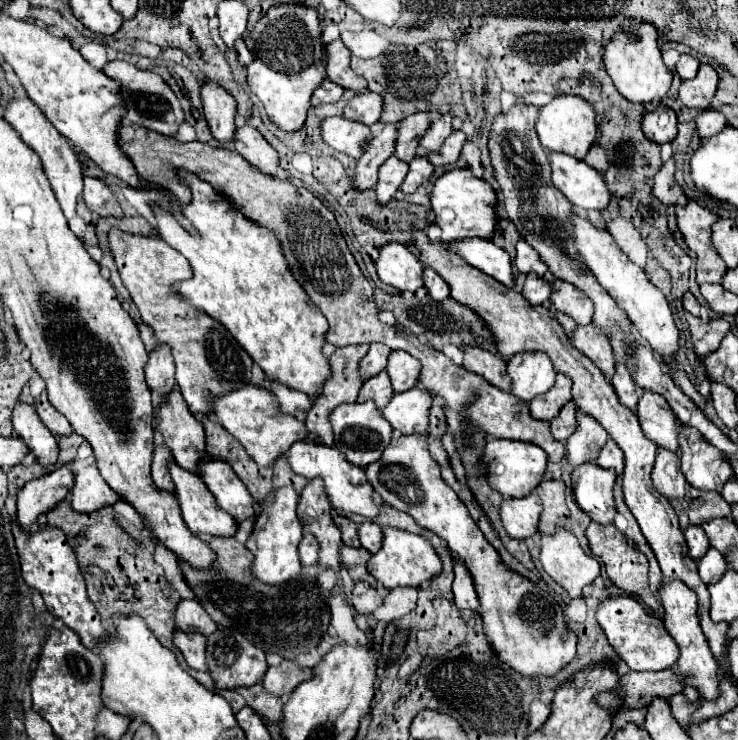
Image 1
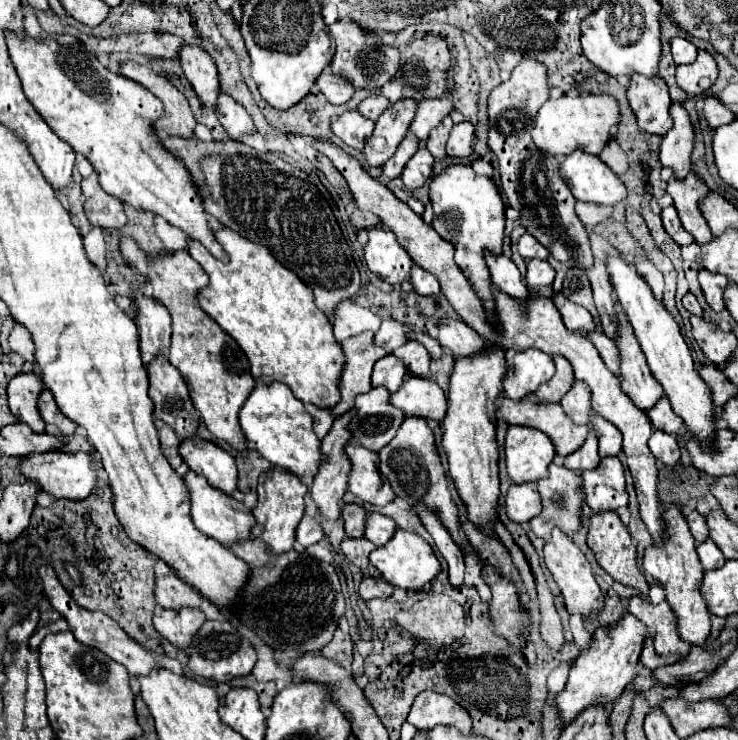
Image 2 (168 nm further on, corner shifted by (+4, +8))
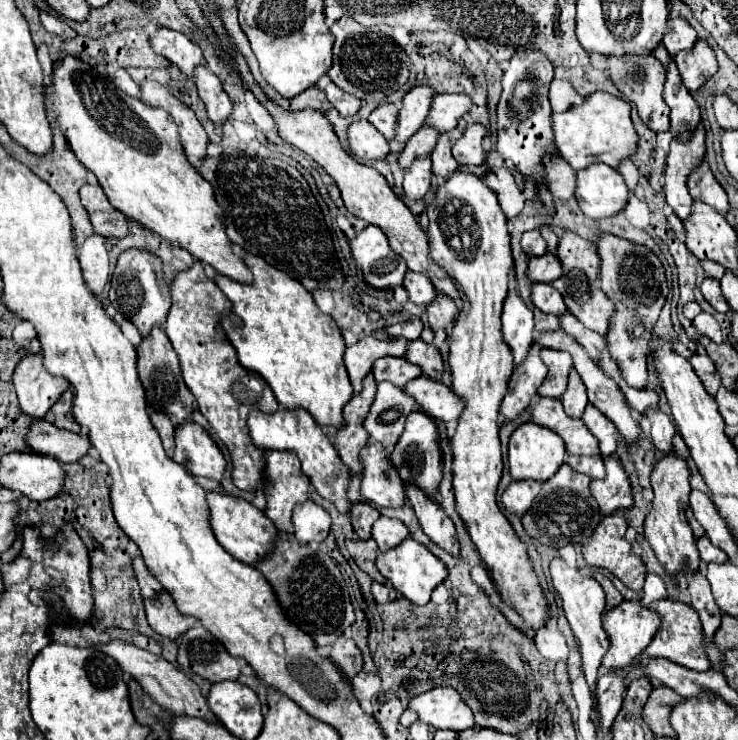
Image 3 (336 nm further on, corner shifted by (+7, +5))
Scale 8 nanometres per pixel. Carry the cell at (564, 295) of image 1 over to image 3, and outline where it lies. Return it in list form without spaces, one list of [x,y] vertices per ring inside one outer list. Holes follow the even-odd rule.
[[[565,271],[557,281],[551,283],[561,295],[567,309],[591,331],[607,335],[609,321],[615,313],[613,301],[599,289],[597,283],[589,281],[583,271]]]

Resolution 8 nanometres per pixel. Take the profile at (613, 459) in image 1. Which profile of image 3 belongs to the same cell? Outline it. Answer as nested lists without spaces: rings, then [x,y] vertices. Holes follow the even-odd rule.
[[[587,403],[581,419],[589,427],[589,431],[599,439],[601,455],[611,455],[617,449],[617,429],[609,417],[605,417],[595,405]]]

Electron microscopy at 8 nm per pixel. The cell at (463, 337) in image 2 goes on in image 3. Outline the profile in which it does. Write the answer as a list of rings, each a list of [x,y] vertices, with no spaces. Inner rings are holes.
[[[437,293],[433,303],[427,305],[427,323],[433,331],[445,331],[449,335],[449,331],[453,329],[455,317],[457,317],[457,305],[451,297],[443,293]]]

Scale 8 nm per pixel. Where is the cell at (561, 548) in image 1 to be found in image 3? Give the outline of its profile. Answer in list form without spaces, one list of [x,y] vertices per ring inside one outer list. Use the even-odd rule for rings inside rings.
[[[561,557],[553,559],[549,569],[551,569],[551,579],[555,585],[555,591],[563,599],[565,617],[573,629],[573,635],[579,641],[579,651],[581,651],[581,659],[583,659],[583,673],[587,677],[587,683],[591,687],[591,697],[593,697],[595,689],[597,689],[597,669],[601,665],[605,651],[609,649],[609,637],[601,625],[601,615],[605,611],[605,593],[595,579],[581,579],[579,569],[569,567]]]

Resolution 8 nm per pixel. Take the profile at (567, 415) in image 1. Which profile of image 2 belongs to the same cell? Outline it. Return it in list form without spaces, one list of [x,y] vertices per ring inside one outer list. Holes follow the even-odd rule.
[[[574,382],[574,386],[570,388],[570,392],[560,400],[560,406],[564,408],[564,414],[574,424],[586,424],[588,416],[592,416],[588,386],[580,384],[580,382]]]

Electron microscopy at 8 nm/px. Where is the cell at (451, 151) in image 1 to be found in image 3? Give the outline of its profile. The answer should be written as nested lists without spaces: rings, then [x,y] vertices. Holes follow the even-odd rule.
[[[479,123],[469,125],[463,131],[463,137],[453,145],[453,157],[461,163],[461,165],[483,165],[487,155],[481,147],[481,141],[485,137],[487,129]]]

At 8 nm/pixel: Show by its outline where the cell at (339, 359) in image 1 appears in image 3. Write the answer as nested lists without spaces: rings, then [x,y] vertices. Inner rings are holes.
[[[377,329],[355,345],[349,345],[345,351],[345,367],[355,393],[361,391],[361,381],[371,371],[377,359],[385,355],[403,357],[407,351],[407,343],[409,341],[403,337],[389,337],[385,329]]]

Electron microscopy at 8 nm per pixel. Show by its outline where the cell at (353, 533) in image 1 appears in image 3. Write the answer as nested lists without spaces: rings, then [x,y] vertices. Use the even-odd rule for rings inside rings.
[[[357,503],[351,507],[351,523],[359,539],[369,539],[371,537],[371,527],[373,523],[381,517],[381,513],[369,505],[369,503]]]

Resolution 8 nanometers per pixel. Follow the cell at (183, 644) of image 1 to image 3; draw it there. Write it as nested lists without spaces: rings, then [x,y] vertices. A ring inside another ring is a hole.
[[[167,591],[157,593],[153,599],[143,599],[145,603],[145,613],[147,613],[147,621],[153,627],[153,631],[157,631],[159,635],[167,637],[167,639],[175,639],[179,635],[183,635],[189,627],[193,627],[197,623],[195,617],[183,615],[177,611],[171,595]]]

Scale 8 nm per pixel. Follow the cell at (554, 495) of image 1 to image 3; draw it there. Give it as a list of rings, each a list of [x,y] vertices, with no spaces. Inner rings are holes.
[[[561,465],[561,469],[547,481],[541,483],[541,491],[533,501],[531,509],[523,515],[525,531],[539,543],[561,549],[565,545],[575,545],[587,539],[601,521],[601,513],[595,497],[589,491],[591,479],[573,471],[569,465]]]

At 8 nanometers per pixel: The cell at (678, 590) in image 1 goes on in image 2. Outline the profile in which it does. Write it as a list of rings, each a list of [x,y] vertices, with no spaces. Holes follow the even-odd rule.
[[[666,508],[664,520],[666,520],[666,538],[662,544],[654,544],[652,548],[646,550],[644,570],[662,584],[666,592],[666,602],[672,606],[672,612],[676,616],[680,638],[692,646],[706,648],[708,634],[710,634],[710,612],[704,604],[704,598],[700,596],[700,584],[704,578],[704,570],[700,568],[700,562],[698,562],[696,542],[678,508]]]

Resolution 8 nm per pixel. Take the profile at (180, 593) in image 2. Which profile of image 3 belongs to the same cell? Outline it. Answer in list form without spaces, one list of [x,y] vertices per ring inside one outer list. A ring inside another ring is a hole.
[[[135,557],[135,559],[133,559],[133,571],[135,571],[135,577],[137,577],[137,581],[139,581],[141,595],[143,595],[145,599],[155,597],[157,591],[161,589],[161,585],[159,585],[159,581],[147,571],[147,567],[145,567],[145,563],[143,563],[141,557]]]

